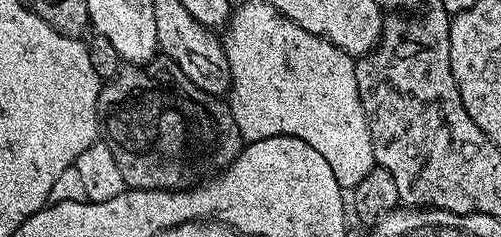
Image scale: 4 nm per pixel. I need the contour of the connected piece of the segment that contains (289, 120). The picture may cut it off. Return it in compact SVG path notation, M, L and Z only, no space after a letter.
M291 21L291 81L287 81L287 75L285 79L281 77L281 81L277 81L275 89L257 89L255 93L243 93L245 99L245 135L248 136L245 143L253 143L259 141L261 138L275 137L278 131L286 131L291 137L303 137L303 141L313 143L313 147L317 147L317 143L325 143L325 147L329 147L329 155L325 155L325 160L331 164L331 173L335 173L335 181L339 181L339 185L342 189L354 189L361 181L363 177L367 176L369 170L371 170L375 164L373 162L373 146L371 145L371 133L369 132L368 123L361 127L361 107L357 107L357 87L353 87L353 68L356 67L354 56L344 51L342 48L336 46L336 44L329 42L328 39L321 38L317 35L312 35L307 32L306 29L295 29L295 21Z

